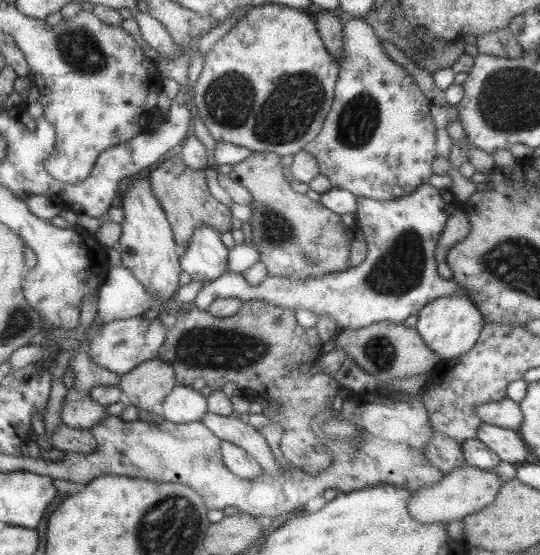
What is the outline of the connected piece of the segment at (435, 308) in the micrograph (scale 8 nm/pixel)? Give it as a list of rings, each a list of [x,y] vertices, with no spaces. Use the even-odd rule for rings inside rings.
[[[442,296],[434,298],[425,304],[416,314],[416,332],[420,335],[424,344],[434,352],[439,359],[444,361],[449,358],[458,358],[470,351],[474,346],[483,324],[482,313],[474,306],[468,296]]]

